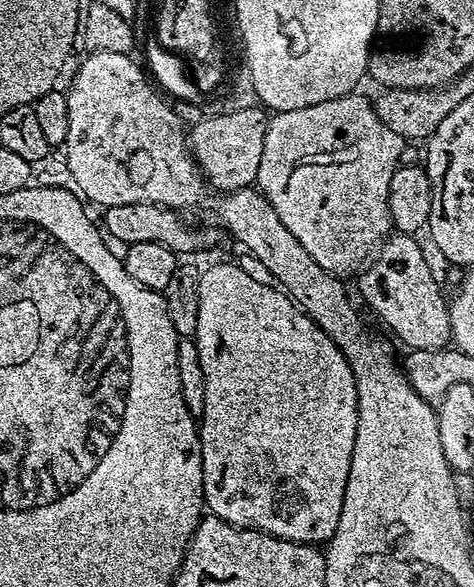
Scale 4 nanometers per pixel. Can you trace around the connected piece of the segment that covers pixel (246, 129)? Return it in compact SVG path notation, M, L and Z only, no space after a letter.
M259 106L239 110L238 113L228 113L221 110L218 115L212 115L209 119L200 119L193 127L190 127L190 150L192 158L196 160L197 168L214 190L219 193L229 191L241 191L244 187L251 187L258 177L258 165L262 165L262 145L264 144L264 129L266 115Z

